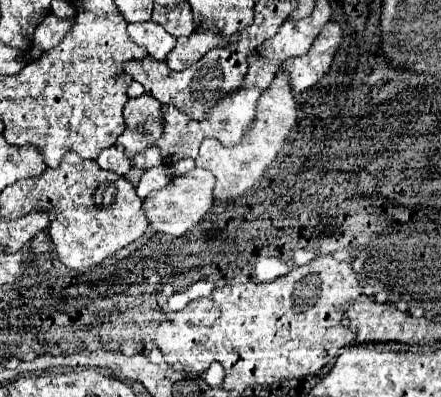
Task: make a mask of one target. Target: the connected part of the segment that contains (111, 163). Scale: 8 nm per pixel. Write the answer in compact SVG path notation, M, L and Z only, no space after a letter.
M111 146L109 150L103 150L103 152L97 156L95 162L97 162L103 170L111 170L111 172L121 174L121 176L125 176L125 174L131 170L129 158L127 158L121 150L117 150L115 146Z

